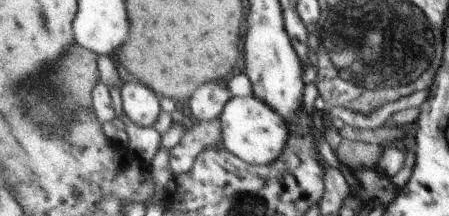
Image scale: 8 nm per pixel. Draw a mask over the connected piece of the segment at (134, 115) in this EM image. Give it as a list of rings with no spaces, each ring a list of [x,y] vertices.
[[[129,81],[121,87],[123,113],[140,126],[155,125],[161,115],[161,103],[153,89],[143,83]]]

